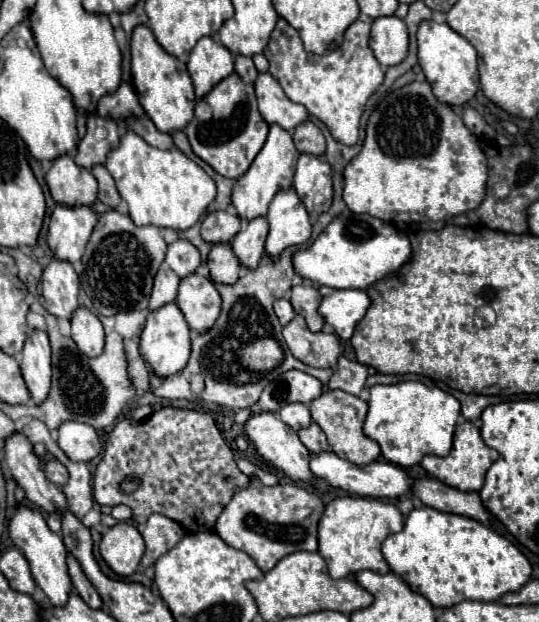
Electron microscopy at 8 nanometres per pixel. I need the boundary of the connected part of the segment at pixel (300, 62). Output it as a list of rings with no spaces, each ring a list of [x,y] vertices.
[[[277,21],[271,41],[263,55],[271,63],[269,73],[279,81],[285,95],[307,107],[311,115],[327,125],[333,139],[343,145],[355,145],[359,139],[361,115],[367,99],[383,83],[383,69],[369,47],[369,23],[355,21],[347,33],[341,47],[333,49],[329,55],[313,55],[303,49],[303,43],[287,21]]]

